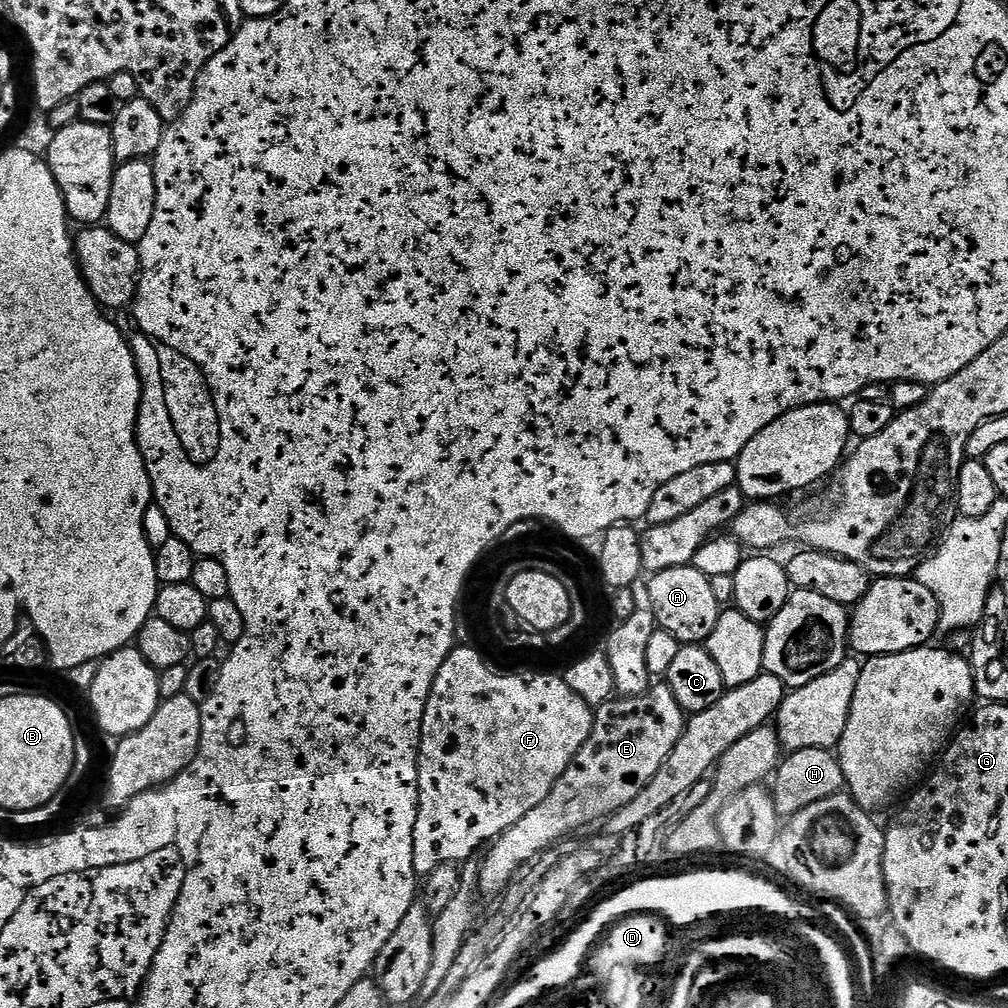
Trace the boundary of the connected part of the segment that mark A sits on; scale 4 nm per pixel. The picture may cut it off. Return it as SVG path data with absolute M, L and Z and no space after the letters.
M678 566L651 573L647 581L658 627L674 634L681 646L703 645L707 642L710 634L714 634L714 626L718 626L718 618L722 611L718 598L714 598L714 586L709 573L699 572L696 566Z

